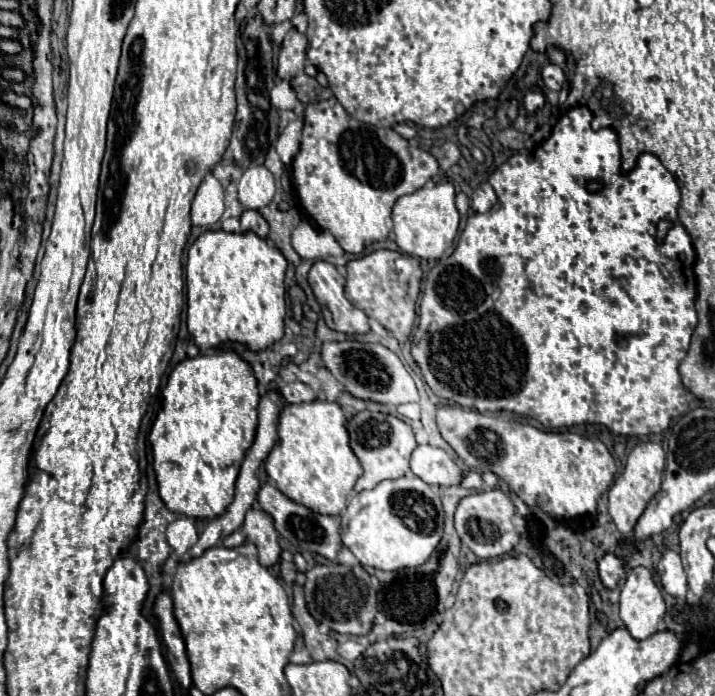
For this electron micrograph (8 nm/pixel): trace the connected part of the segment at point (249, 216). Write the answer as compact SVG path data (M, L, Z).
M244 210L244 214L240 216L240 226L242 232L254 232L262 238L268 236L268 222L256 210Z

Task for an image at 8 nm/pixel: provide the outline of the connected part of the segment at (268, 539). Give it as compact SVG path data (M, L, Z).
M250 508L242 526L242 532L246 534L246 540L252 542L258 548L258 562L262 566L274 566L280 560L280 544L278 544L278 532L274 528L274 520L264 514L260 508Z

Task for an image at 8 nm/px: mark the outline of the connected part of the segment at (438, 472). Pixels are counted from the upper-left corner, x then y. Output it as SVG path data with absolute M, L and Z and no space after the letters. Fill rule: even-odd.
M416 446L410 458L412 472L426 484L452 486L460 484L462 468L442 450L434 446Z

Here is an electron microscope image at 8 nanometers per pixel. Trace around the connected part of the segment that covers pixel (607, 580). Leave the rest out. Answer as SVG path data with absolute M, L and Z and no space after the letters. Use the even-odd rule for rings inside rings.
M604 554L598 560L598 576L608 590L614 590L618 586L618 582L626 576L624 558L616 556L616 554Z

